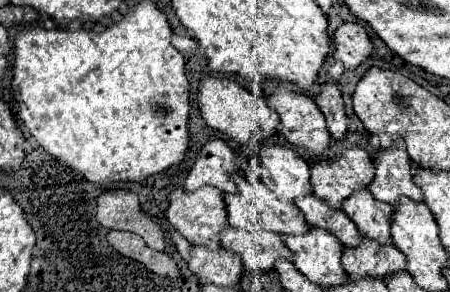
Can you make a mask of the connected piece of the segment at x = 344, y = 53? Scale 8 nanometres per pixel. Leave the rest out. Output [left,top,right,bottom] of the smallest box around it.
[333,22,373,70]

